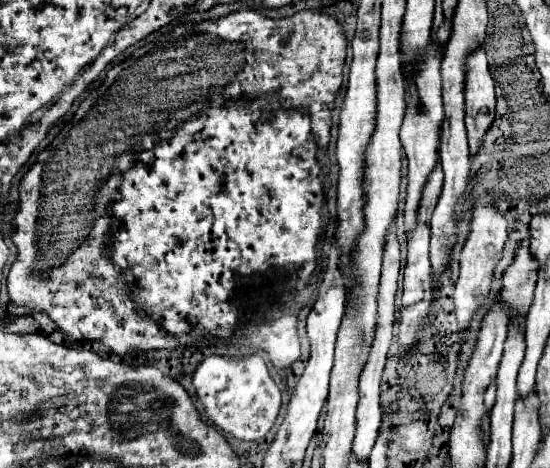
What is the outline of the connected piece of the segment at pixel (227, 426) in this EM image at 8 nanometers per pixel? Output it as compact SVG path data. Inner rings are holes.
M257 353L245 355L241 359L209 355L191 373L191 383L207 419L235 439L259 441L267 435L277 419L281 407L281 391L271 379L265 361Z

